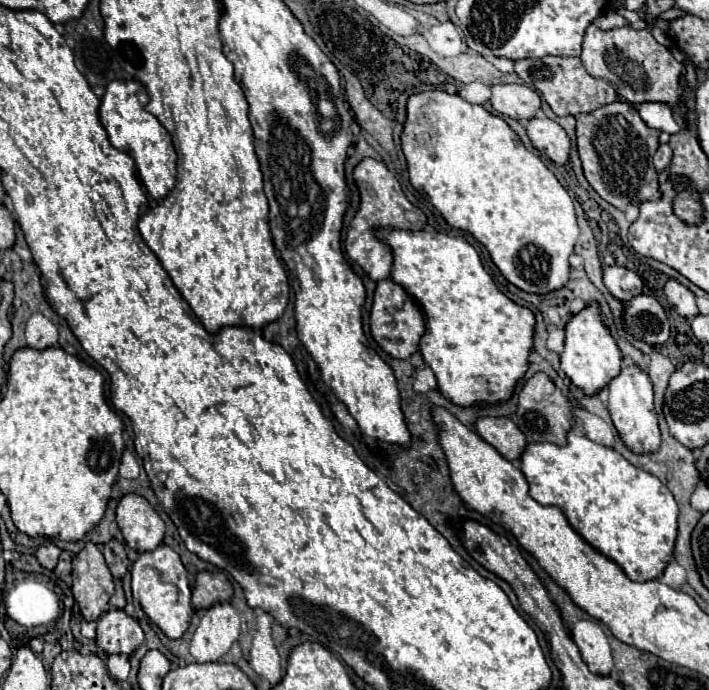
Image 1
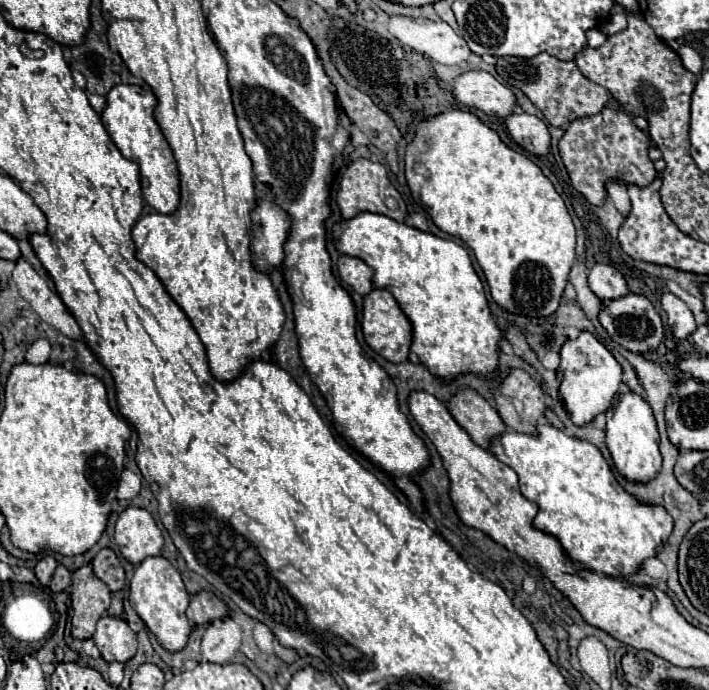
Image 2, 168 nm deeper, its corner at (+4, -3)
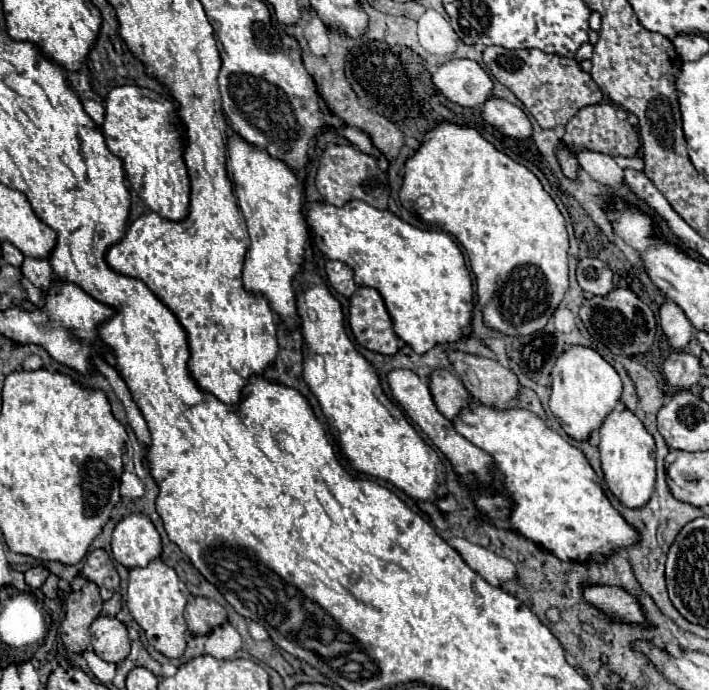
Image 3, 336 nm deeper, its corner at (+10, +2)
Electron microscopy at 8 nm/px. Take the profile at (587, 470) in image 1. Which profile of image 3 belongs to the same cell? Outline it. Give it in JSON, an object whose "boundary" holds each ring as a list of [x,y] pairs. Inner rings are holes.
{"boundary":[[[471,400],[453,420],[453,426],[493,456],[495,468],[503,476],[497,486],[511,492],[515,500],[509,522],[521,536],[543,546],[559,560],[607,560],[613,548],[637,544],[637,528],[625,524],[625,518],[601,492],[597,474],[585,454],[547,428],[537,414],[525,408],[495,410]]]}

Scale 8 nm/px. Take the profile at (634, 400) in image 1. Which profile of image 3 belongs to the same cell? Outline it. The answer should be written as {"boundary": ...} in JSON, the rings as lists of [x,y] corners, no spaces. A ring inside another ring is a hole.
{"boundary":[[[629,408],[609,412],[599,432],[601,432],[599,442],[601,468],[609,490],[629,508],[639,508],[647,504],[656,481],[656,447],[653,436]]]}

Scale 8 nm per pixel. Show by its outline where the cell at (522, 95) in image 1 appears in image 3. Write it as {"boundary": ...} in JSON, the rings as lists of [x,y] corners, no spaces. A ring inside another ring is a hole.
{"boundary":[[[449,60],[439,66],[433,76],[433,84],[459,106],[481,106],[493,96],[493,80],[475,60]]]}

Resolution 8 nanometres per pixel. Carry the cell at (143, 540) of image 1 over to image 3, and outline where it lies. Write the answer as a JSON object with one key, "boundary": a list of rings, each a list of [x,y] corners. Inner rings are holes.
{"boundary":[[[135,512],[115,526],[111,550],[125,568],[147,566],[161,554],[161,538],[149,516]]]}

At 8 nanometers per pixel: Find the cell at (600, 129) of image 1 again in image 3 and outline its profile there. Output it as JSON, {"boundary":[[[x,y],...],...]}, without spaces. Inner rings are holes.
{"boundary":[[[593,104],[581,108],[565,126],[565,134],[559,142],[557,148],[557,160],[561,164],[561,170],[567,178],[575,180],[579,172],[579,160],[577,154],[581,150],[591,150],[591,152],[601,152],[609,156],[635,156],[637,150],[641,148],[641,140],[637,130],[627,122],[627,112],[621,108],[615,108],[611,104]]]}

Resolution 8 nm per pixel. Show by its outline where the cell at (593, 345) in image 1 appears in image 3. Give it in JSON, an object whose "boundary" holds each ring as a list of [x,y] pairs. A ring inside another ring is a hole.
{"boundary":[[[569,346],[557,358],[551,376],[553,384],[549,408],[561,422],[563,430],[575,440],[589,438],[591,432],[603,424],[605,416],[615,408],[615,404],[621,398],[623,386],[617,370],[589,346]]]}

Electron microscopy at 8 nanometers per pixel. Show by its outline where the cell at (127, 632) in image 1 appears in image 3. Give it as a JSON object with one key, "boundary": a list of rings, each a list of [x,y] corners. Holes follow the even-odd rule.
{"boundary":[[[99,616],[91,624],[91,638],[93,638],[93,650],[99,658],[107,662],[121,662],[129,656],[131,640],[127,636],[127,628],[117,618]]]}

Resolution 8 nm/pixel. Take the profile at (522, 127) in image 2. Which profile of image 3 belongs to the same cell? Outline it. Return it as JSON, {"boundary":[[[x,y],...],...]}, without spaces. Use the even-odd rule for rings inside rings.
{"boundary":[[[495,96],[485,102],[483,120],[511,138],[525,140],[533,134],[533,126],[529,122],[527,114],[519,106],[507,102],[507,100],[495,98]]]}

